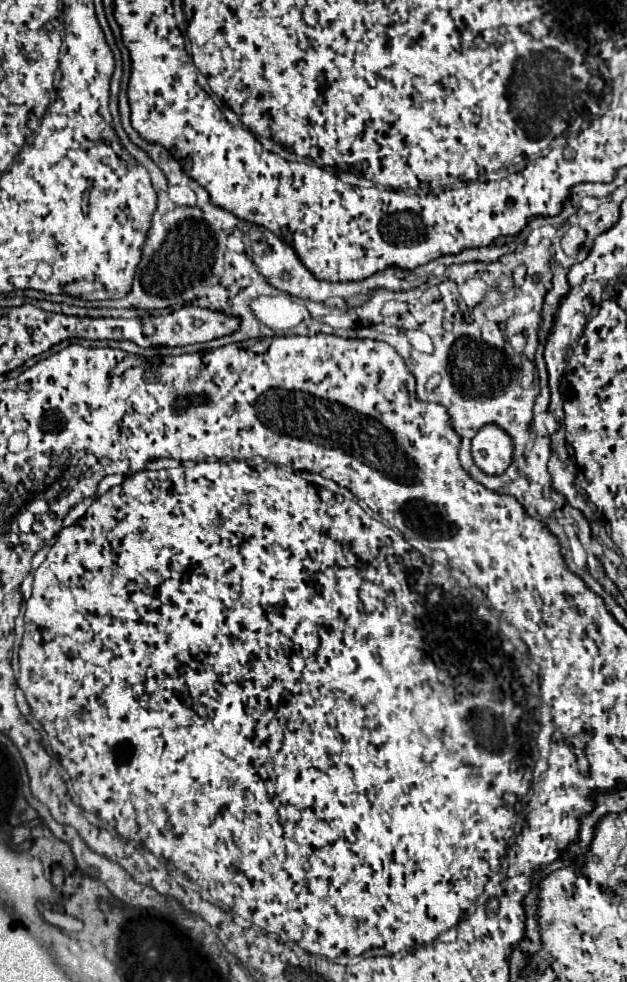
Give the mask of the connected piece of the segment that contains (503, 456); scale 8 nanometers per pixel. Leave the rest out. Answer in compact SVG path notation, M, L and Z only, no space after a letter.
M495 424L483 426L471 442L471 454L479 470L489 476L503 474L513 460L513 444L505 430Z

